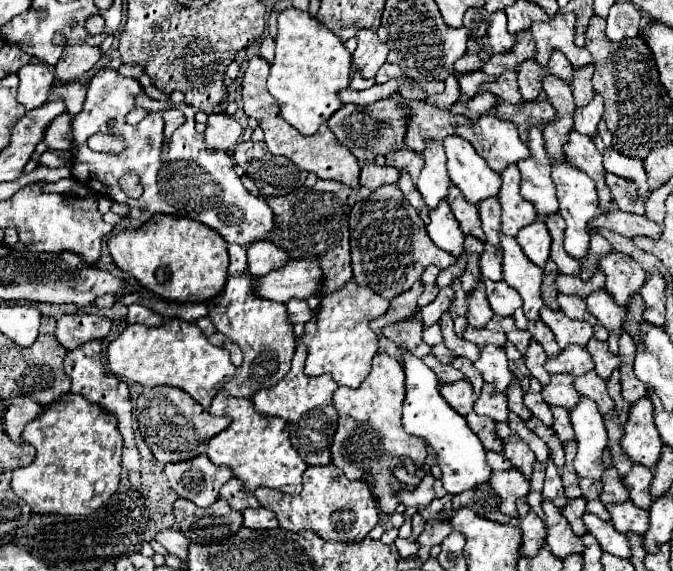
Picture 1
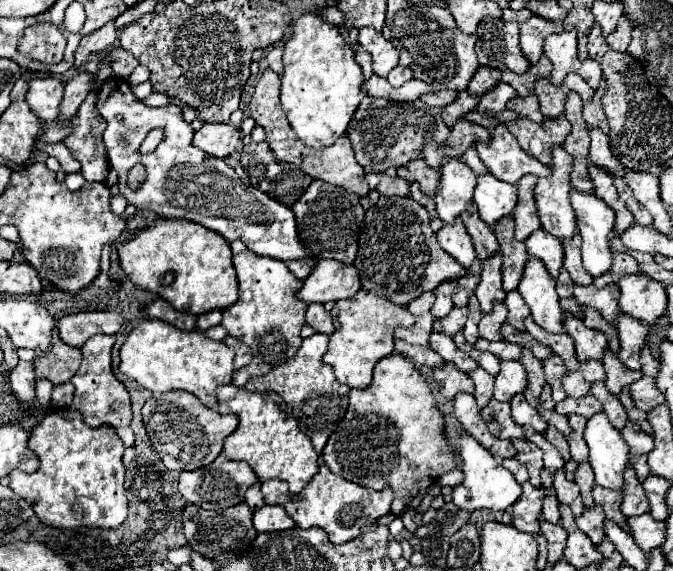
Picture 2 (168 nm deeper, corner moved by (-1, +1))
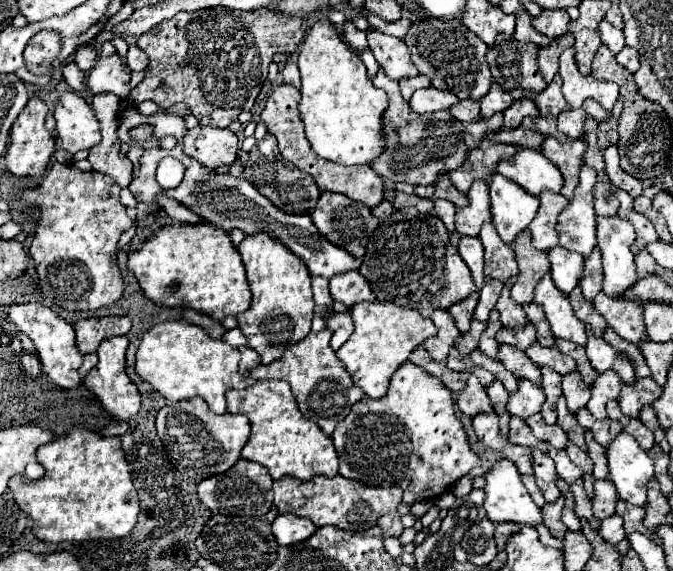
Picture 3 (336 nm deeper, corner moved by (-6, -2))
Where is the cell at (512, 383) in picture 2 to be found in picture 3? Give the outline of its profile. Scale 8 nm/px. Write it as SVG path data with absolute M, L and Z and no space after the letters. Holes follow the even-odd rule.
M519 381L519 391L509 395L507 411L511 415L525 419L525 417L531 417L535 413L541 413L543 403L545 403L545 393L541 387L529 385L529 381Z

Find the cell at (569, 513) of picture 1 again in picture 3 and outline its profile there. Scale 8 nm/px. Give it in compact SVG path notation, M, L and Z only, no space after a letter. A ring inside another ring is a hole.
M613 515L613 517L607 517L601 521L601 529L599 529L599 535L605 537L605 541L617 545L619 553L627 553L629 551L629 541L627 541L627 533L623 529L623 521L619 515Z

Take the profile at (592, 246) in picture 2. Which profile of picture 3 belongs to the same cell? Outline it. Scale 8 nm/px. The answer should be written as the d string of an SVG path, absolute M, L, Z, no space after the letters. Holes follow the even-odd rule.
M599 217L597 219L597 241L603 255L603 291L609 297L623 297L623 293L637 283L637 267L635 267L635 255L631 253L631 245L635 241L635 229L629 225L629 221L619 217Z

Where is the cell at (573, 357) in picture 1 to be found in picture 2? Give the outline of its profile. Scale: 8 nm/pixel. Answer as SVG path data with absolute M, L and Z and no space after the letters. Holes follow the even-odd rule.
M584 360L576 370L566 372L562 378L562 388L568 396L584 396L590 390L590 384L596 380L604 380L604 366L598 360Z

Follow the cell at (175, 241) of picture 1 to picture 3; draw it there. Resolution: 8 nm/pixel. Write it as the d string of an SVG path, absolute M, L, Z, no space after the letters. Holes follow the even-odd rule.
M213 225L161 227L139 251L129 253L127 267L135 273L145 297L161 307L185 307L223 319L227 315L235 317L251 305L241 255L229 235Z

